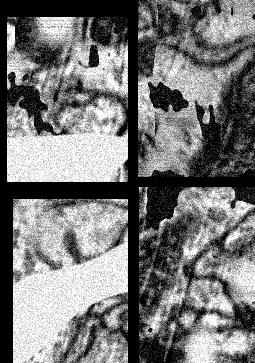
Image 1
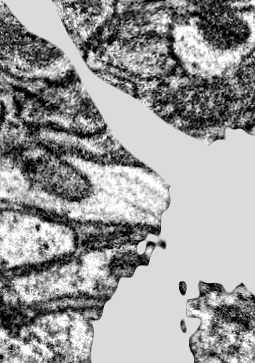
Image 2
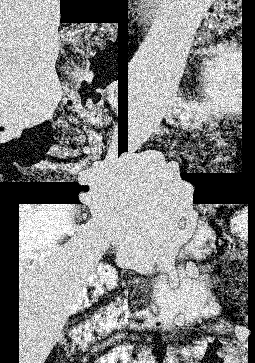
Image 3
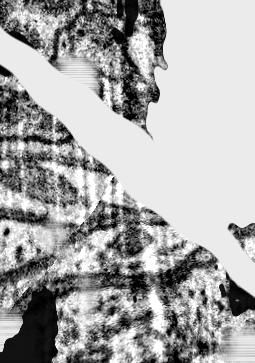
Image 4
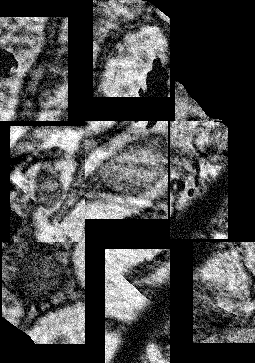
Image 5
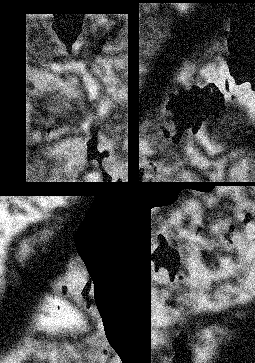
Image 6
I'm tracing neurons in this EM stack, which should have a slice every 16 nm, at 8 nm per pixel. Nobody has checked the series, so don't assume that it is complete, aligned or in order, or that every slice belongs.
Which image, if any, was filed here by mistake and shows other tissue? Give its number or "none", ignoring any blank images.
1

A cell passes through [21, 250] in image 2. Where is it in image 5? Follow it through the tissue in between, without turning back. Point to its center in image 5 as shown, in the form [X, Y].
[136, 63]

